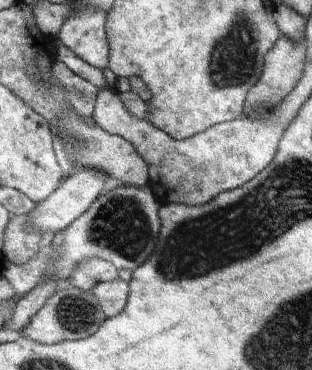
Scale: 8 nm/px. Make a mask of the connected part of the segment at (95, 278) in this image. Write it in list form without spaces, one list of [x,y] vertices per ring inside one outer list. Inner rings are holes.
[[[89,258],[85,262],[79,262],[75,268],[73,268],[73,274],[71,274],[71,280],[69,284],[79,288],[83,291],[92,292],[93,288],[101,282],[111,282],[111,280],[117,280],[118,269],[107,262],[107,260],[101,260],[101,258]]]

